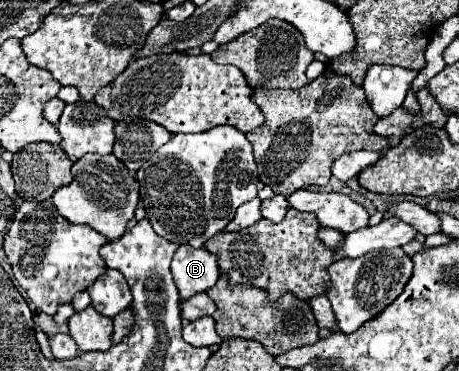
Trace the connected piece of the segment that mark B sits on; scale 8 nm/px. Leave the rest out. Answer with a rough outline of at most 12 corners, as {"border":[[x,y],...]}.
{"border":[[180,245],[172,275],[180,299],[210,289],[218,259],[206,247]]}

